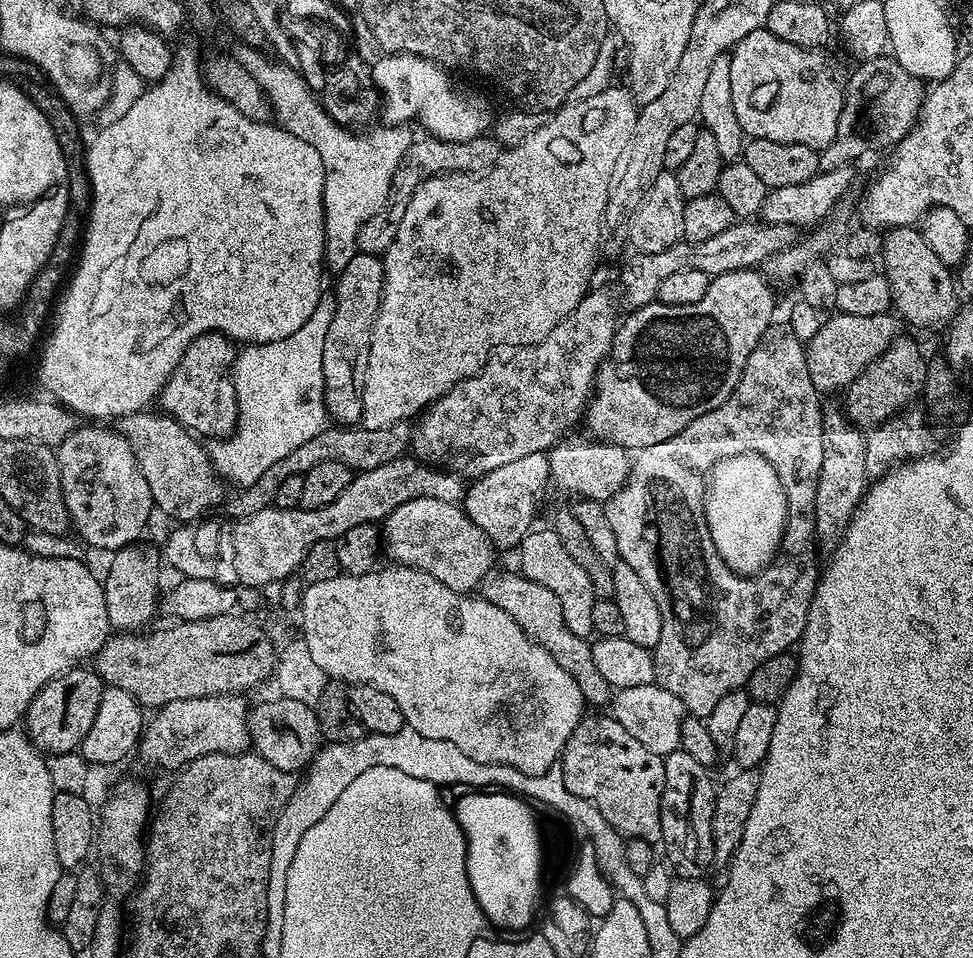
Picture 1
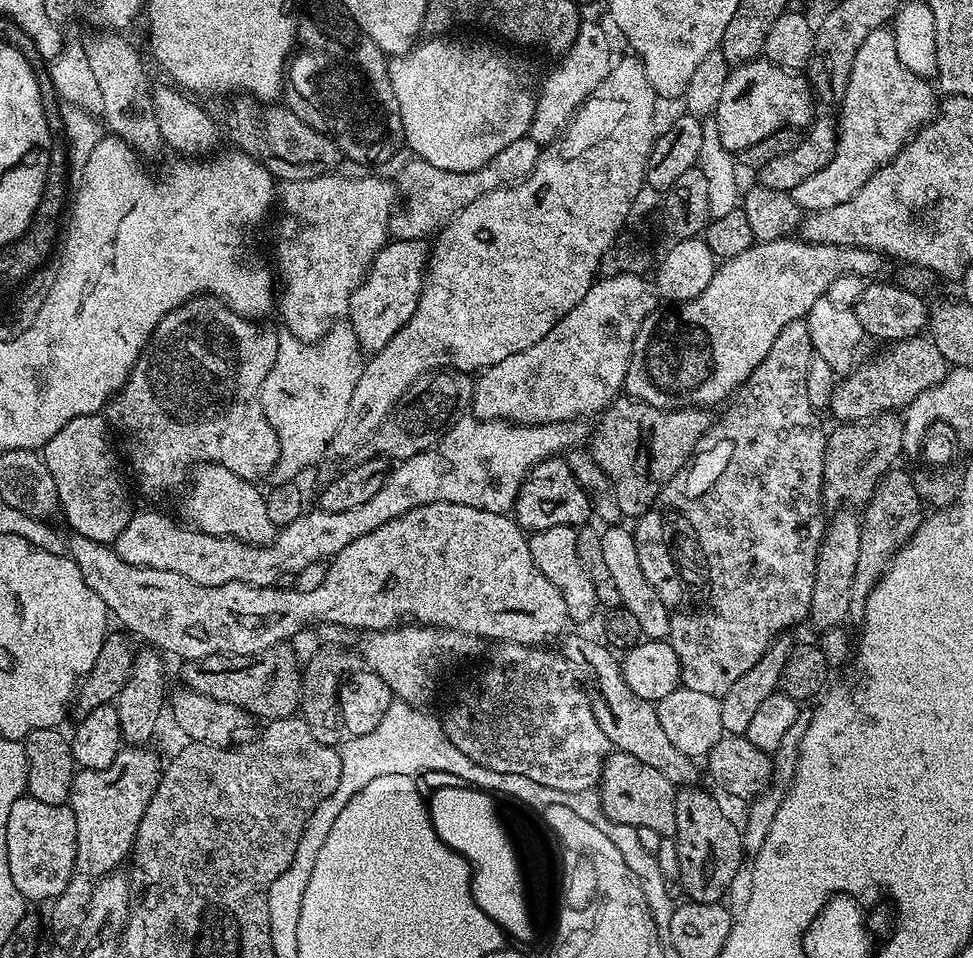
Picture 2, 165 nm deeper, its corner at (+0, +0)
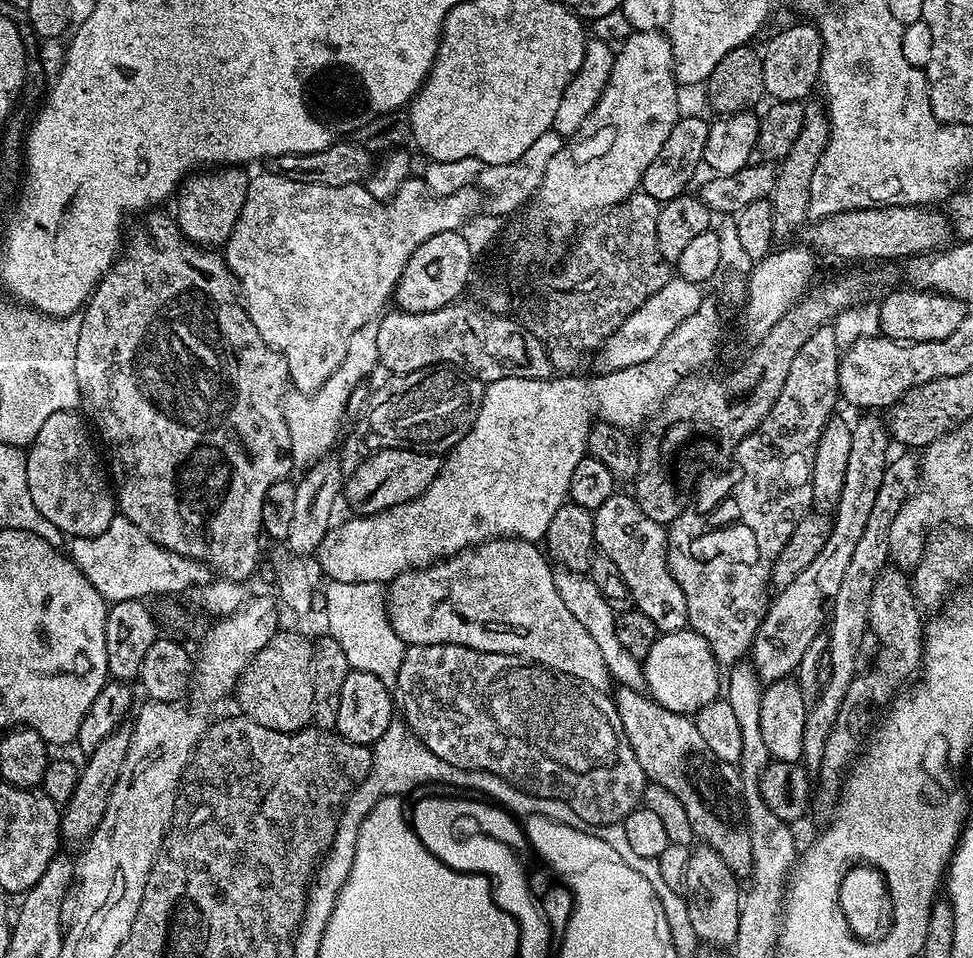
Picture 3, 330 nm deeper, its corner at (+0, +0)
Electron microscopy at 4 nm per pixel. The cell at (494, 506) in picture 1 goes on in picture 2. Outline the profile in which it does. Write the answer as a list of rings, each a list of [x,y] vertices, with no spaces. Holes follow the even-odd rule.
[[[549,456],[528,471],[516,495],[514,519],[525,533],[550,530],[550,526],[584,526],[593,519],[592,501],[578,486],[578,478],[570,474],[570,466],[560,456]]]

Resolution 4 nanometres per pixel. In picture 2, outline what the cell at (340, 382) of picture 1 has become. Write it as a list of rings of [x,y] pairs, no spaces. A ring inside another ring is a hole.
[[[389,239],[372,260],[364,279],[352,291],[346,319],[351,324],[361,353],[375,354],[398,334],[414,314],[420,292],[424,288],[424,273],[428,263],[429,245],[424,240]]]

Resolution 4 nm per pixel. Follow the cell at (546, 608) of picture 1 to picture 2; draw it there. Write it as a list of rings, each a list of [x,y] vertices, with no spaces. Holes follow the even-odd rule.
[[[567,636],[563,637],[562,655],[582,681],[584,692],[594,710],[594,718],[598,718],[598,726],[602,726],[602,734],[606,734],[609,745],[615,751],[633,755],[639,761],[646,762],[647,766],[660,770],[675,786],[695,785],[697,761],[682,754],[673,746],[670,738],[666,738],[666,730],[662,730],[662,722],[658,722],[655,703],[638,698],[638,694],[626,686],[617,653],[599,639]]]

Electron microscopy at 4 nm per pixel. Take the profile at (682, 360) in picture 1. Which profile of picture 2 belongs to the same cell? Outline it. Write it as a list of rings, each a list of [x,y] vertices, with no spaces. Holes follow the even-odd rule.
[[[799,238],[753,242],[742,254],[717,267],[714,278],[710,278],[710,286],[706,286],[701,296],[675,306],[658,306],[644,319],[632,343],[623,391],[631,399],[666,410],[712,406],[708,404],[727,401],[756,369],[758,362],[766,358],[766,350],[774,346],[774,338],[778,338],[782,326],[791,320],[805,319],[810,306],[827,297],[834,278],[846,274],[876,278],[884,263],[886,260],[881,253],[865,248],[807,244]]]

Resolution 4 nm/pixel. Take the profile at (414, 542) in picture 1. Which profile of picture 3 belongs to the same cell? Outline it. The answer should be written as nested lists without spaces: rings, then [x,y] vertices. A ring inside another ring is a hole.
[[[485,540],[482,544],[464,548],[425,567],[398,574],[386,588],[388,620],[398,638],[405,645],[461,644],[474,650],[514,656],[539,664],[542,668],[551,668],[553,672],[572,676],[594,690],[607,693],[614,682],[608,673],[606,658],[602,658],[598,642],[586,634],[582,622],[578,622],[578,618],[566,610],[566,602],[562,602],[562,596],[558,594],[553,565],[549,557],[536,548],[539,547],[530,540]]]

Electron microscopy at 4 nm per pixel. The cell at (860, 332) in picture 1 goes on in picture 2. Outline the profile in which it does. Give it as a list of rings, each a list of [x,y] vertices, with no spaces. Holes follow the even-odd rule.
[[[927,335],[912,336],[908,340],[889,343],[885,352],[880,352],[869,364],[861,363],[855,370],[847,373],[844,380],[832,389],[828,403],[833,421],[856,424],[884,412],[907,408],[922,390],[942,382],[950,370],[949,362],[942,358],[938,346],[934,346]]]

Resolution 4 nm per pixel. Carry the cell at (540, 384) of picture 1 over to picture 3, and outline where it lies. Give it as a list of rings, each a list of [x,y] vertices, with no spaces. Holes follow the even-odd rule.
[[[673,278],[666,282],[666,286],[662,286],[662,290],[646,298],[643,306],[634,310],[634,314],[630,314],[626,322],[622,322],[622,326],[618,326],[618,330],[614,330],[614,334],[610,334],[608,341],[598,349],[601,364],[599,367],[613,372],[622,370],[626,366],[638,366],[638,362],[646,362],[649,358],[654,358],[654,354],[662,350],[664,336],[672,331],[673,325],[689,310],[696,308],[695,285],[694,282]]]

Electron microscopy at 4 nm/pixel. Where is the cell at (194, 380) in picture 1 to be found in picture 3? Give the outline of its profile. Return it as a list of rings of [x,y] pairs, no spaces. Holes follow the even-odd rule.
[[[164,210],[149,211],[143,217],[144,224],[133,230],[129,240],[127,237],[122,255],[101,278],[82,309],[84,316],[74,367],[82,412],[90,421],[99,443],[109,448],[106,460],[114,481],[119,515],[134,522],[142,534],[154,538],[154,542],[166,550],[200,560],[225,577],[240,578],[244,571],[252,572],[256,568],[256,555],[260,552],[262,536],[262,502],[266,498],[266,490],[270,490],[274,482],[289,479],[294,472],[290,430],[284,417],[284,398],[290,391],[288,367],[283,356],[267,344],[258,332],[258,326],[254,326],[248,317],[248,310],[238,295],[236,277],[229,270],[223,255],[219,251],[205,250],[190,243],[180,232],[175,219],[169,213],[167,216],[160,211]]]

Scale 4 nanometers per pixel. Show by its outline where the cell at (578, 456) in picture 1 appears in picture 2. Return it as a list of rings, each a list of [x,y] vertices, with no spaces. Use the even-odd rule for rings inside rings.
[[[617,398],[604,409],[595,421],[596,428],[594,424],[591,429],[590,451],[594,462],[598,462],[598,466],[606,470],[606,478],[610,478],[621,517],[638,518],[648,511],[664,484],[670,482],[670,478],[674,478],[674,474],[678,474],[678,470],[682,470],[692,459],[693,452],[700,447],[700,439],[708,433],[714,423],[714,416],[708,412],[711,411],[703,407],[666,410],[631,398]]]

